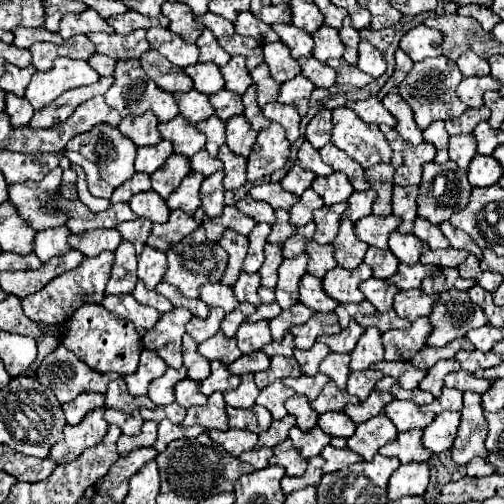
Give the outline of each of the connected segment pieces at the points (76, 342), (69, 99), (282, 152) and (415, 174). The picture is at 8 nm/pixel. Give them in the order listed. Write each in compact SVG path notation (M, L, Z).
M84 303L74 315L62 325L62 345L66 345L80 361L84 361L90 369L100 373L114 371L118 375L132 375L138 369L140 353L144 349L142 337L136 333L136 327L126 319L118 319L114 313L96 303Z
M100 77L90 87L76 87L76 89L70 89L68 93L62 93L52 105L34 113L30 127L48 129L48 127L54 127L54 125L66 121L80 103L84 103L96 95L104 95L112 87L112 81L114 81L114 77Z
M270 123L270 127L260 131L252 153L248 155L248 181L254 183L282 169L290 157L290 147L280 123Z
M386 125L380 127L384 137L388 139L394 155L392 155L392 165L396 169L394 183L400 187L406 187L410 183L420 185L422 181L422 165L428 161L434 161L436 147L432 143L420 143L420 145L410 145L404 141L396 129L390 129Z

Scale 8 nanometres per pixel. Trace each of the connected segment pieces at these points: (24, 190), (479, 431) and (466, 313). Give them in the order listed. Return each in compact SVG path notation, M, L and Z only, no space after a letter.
M56 167L38 183L26 181L26 183L10 185L8 189L10 201L16 205L20 217L24 217L24 221L28 221L36 231L54 229L68 221L64 213L48 213L48 209L44 209L44 201L52 197L60 181L62 181L62 169Z
M466 391L460 429L452 447L452 459L458 465L466 465L472 457L486 457L484 439L488 433L488 423L484 417L484 409L480 407L480 395Z
M446 291L440 293L434 311L430 313L430 323L434 331L430 333L426 345L442 347L452 339L464 337L470 329L482 327L488 323L484 311L474 305L466 291Z

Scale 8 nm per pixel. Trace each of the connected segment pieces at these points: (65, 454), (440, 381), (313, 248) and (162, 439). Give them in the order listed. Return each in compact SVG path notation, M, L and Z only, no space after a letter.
M104 407L88 413L78 425L66 425L64 441L60 441L52 447L50 457L56 463L66 463L66 461L76 459L84 449L102 443L106 431L108 431L108 423L104 421L102 415L104 415Z
M456 359L438 361L432 369L426 371L426 377L420 381L420 389L430 391L434 397L440 397L440 391L444 387L444 377L452 371L460 371L460 363L456 363Z
M310 241L306 245L306 253L310 255L308 273L322 279L330 269L334 269L338 263L334 259L334 245L320 245L316 241Z
M164 419L164 421L158 423L158 439L154 443L154 449L158 453L162 453L168 443L172 443L176 439L192 439L200 433L204 433L204 429L200 429L200 427L182 427L182 425L176 425L176 423Z

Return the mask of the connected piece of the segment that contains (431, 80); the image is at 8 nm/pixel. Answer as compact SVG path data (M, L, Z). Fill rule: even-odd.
M446 57L436 59L424 59L420 63L414 63L408 77L398 87L400 97L412 107L418 127L424 131L434 121L448 121L452 117L460 117L468 107L458 99L456 87L462 81L462 73L454 61L448 61Z

